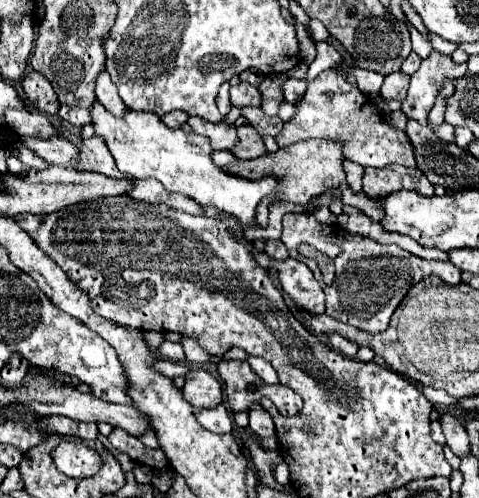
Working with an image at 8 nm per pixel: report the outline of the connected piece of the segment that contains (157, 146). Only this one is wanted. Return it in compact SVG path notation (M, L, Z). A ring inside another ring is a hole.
M95 100L91 106L91 124L95 126L95 136L101 136L105 146L109 148L121 174L133 178L157 178L167 192L185 194L193 198L199 206L217 206L219 210L225 210L247 224L255 224L257 204L279 184L275 182L275 178L263 178L259 182L253 182L223 172L211 160L213 148L207 136L171 130L153 112L127 110L127 114L119 118Z

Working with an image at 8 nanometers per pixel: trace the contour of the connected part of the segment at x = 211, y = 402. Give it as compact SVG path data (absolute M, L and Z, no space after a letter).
M191 370L185 378L183 396L197 410L209 410L221 404L221 384L205 370Z

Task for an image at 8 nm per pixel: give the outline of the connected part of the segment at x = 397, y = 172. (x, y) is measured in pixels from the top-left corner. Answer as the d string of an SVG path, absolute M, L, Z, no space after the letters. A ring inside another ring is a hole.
M391 164L385 168L365 168L363 192L369 198L385 198L395 190L415 190L423 196L433 196L433 184L417 168Z

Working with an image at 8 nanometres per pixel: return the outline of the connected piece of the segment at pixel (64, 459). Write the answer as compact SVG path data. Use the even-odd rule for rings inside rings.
M61 442L53 450L53 460L55 460L55 466L71 478L93 476L99 472L99 466L103 464L101 456L95 450L75 442Z

